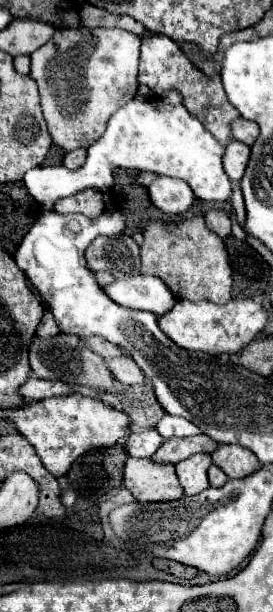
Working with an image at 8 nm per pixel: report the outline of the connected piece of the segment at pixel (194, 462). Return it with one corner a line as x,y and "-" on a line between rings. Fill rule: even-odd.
192,455
186,461
180,461
174,465
180,485
184,489
184,495
198,495
210,487
208,475
206,475
210,465
212,465
210,455

